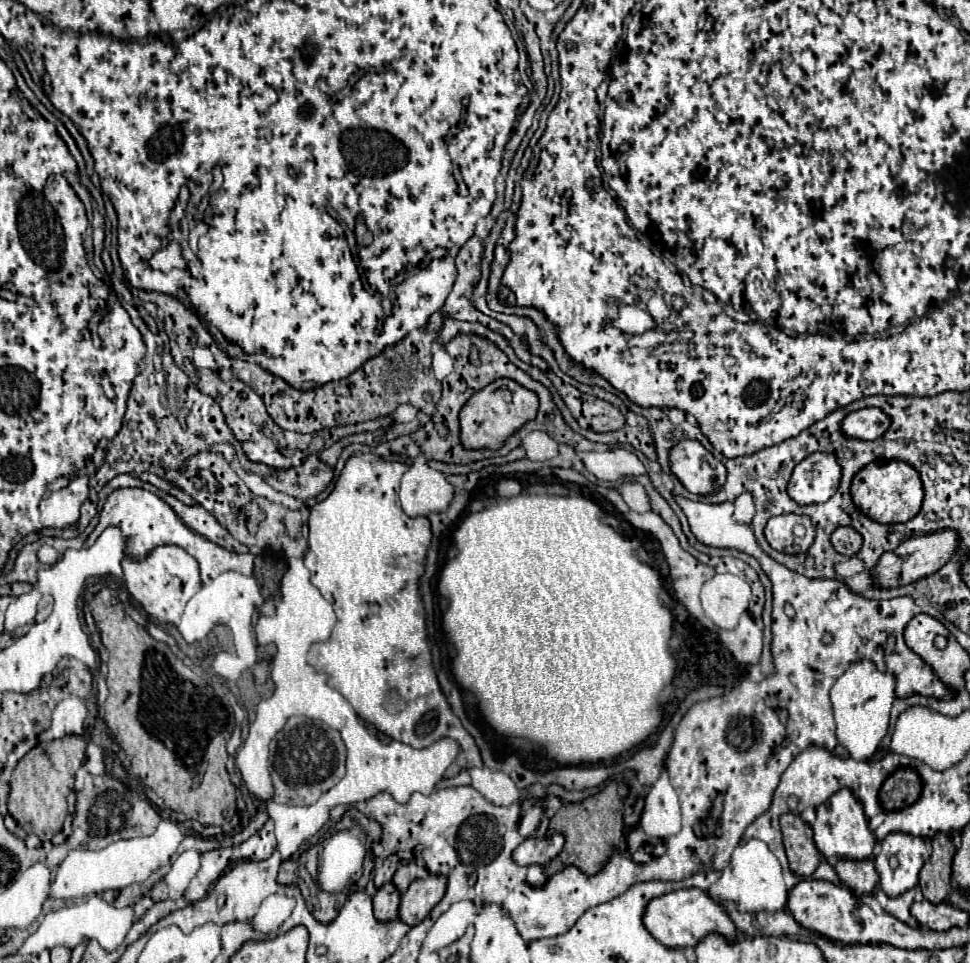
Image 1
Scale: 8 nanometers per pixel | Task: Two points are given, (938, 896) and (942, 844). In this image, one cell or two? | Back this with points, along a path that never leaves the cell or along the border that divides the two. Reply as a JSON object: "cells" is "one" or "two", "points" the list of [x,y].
{"cells":"one","points":[[935,870]]}

